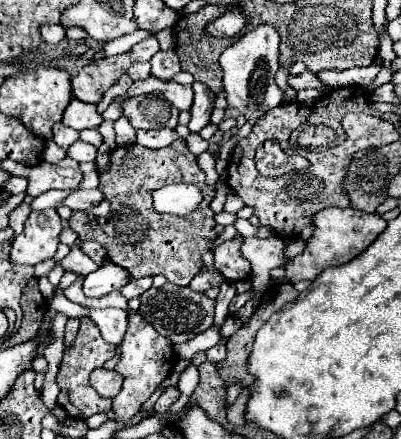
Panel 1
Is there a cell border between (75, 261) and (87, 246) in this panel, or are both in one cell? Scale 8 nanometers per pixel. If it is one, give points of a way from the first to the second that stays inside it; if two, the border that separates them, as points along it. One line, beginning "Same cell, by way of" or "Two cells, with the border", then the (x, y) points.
Two cells, with the border (81, 248), (96, 264), (99, 264), (100, 266)

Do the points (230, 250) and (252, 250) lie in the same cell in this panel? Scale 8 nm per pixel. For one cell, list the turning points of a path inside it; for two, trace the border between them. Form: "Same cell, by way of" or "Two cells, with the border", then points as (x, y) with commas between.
Two cells, with the border (244, 238), (241, 253), (251, 263), (252, 273), (249, 279)

